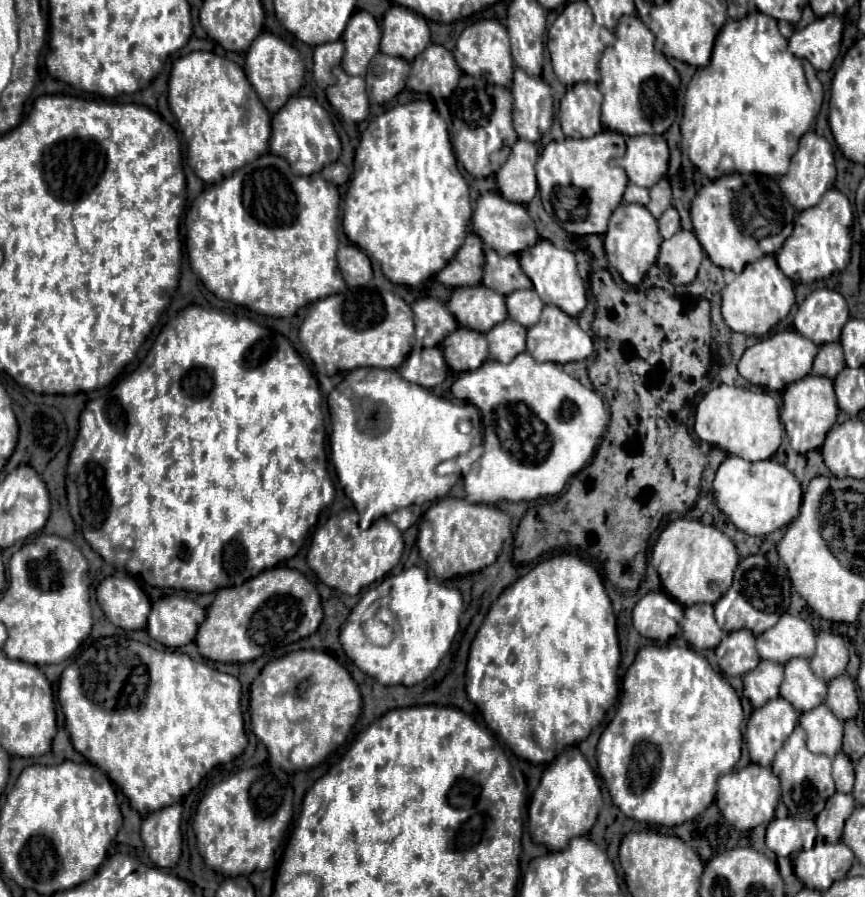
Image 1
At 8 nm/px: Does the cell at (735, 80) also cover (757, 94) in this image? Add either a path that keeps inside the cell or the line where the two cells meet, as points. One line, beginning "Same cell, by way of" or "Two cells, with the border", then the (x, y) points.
Same cell, by way of (747, 88)

